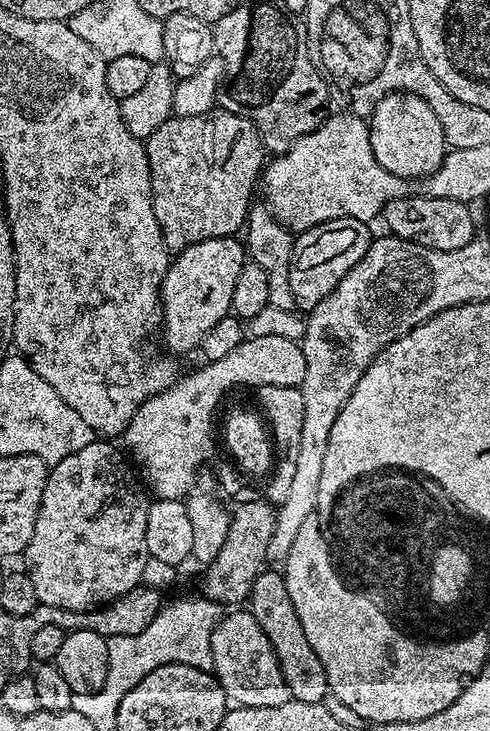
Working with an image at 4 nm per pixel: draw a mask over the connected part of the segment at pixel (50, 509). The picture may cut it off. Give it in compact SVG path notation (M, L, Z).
M104 438L93 439L82 450L50 468L34 522L34 534L26 549L26 571L30 582L34 582L34 594L40 604L87 612L116 600L143 581L140 579L150 565L146 550L146 514L150 496L137 473L128 469L123 454L112 444L115 443Z

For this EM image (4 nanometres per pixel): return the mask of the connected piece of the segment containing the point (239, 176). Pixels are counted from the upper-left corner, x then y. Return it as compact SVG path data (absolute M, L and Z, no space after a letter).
M213 110L205 116L169 116L146 141L148 165L152 175L154 218L162 230L169 253L179 254L198 242L210 238L236 236L245 227L248 210L253 203L252 187L258 184L266 164L262 137L250 121L233 112Z

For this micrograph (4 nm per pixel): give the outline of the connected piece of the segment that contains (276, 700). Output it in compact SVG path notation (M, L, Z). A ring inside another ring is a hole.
M232 610L223 617L212 634L214 675L229 701L241 708L265 708L282 706L292 699L292 690L280 669L270 638L262 634L262 626L248 610Z

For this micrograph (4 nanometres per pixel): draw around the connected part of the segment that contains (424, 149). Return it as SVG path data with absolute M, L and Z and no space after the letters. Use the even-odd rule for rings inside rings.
M391 92L377 102L370 117L368 137L370 138L370 146L374 150L374 158L378 158L380 165L400 182L416 180L419 176L431 177L439 172L440 164L443 163L446 155L442 122L438 122L434 110L430 110L430 106L422 98L409 92Z

